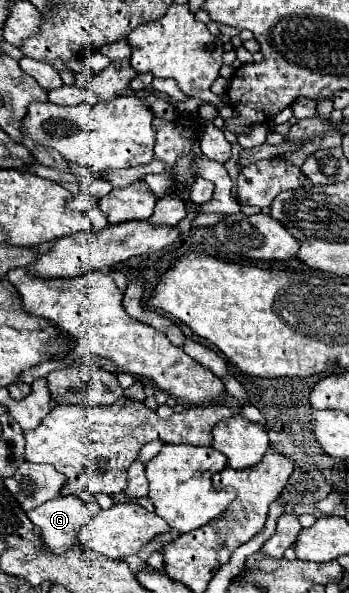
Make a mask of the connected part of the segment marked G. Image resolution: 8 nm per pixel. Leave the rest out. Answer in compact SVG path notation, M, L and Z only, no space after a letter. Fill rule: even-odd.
M60 496L26 512L42 540L54 554L64 554L78 542L78 532L90 522L86 504L78 496Z

